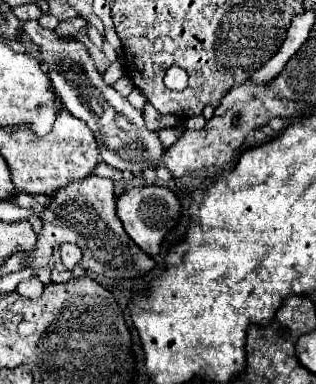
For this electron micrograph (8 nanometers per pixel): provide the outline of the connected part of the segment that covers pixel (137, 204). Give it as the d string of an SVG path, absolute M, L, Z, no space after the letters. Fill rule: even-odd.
M150 185L150 187L140 187L140 189L130 189L124 195L118 197L118 217L126 229L126 233L132 237L132 241L144 249L148 255L158 255L162 241L166 239L166 235L178 225L182 205L180 199L176 197L174 191L170 191L168 187L158 187L158 185Z

